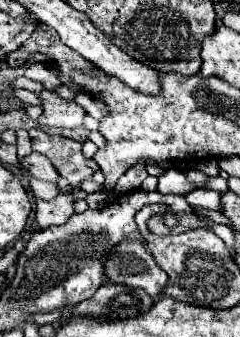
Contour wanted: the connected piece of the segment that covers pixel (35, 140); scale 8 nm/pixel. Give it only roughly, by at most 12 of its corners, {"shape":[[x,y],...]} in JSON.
{"shape":[[30,131],[32,151],[46,155],[68,185],[98,169],[72,139]]}

